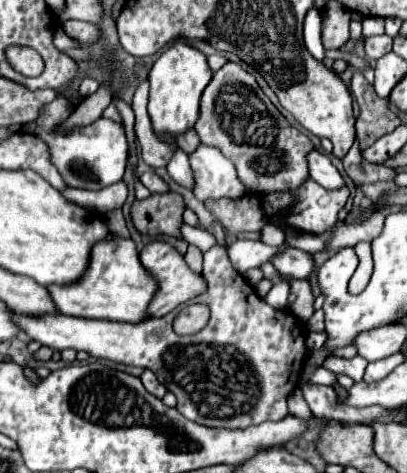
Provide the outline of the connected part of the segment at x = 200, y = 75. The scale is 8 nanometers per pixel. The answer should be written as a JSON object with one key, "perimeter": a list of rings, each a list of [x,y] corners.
{"perimeter":[[[176,39],[152,65],[148,73],[150,83],[150,103],[148,113],[152,119],[154,133],[160,137],[162,133],[178,135],[190,127],[194,127],[198,119],[198,103],[204,87],[212,79],[212,69],[208,67],[206,55],[192,47],[186,39]]]}

